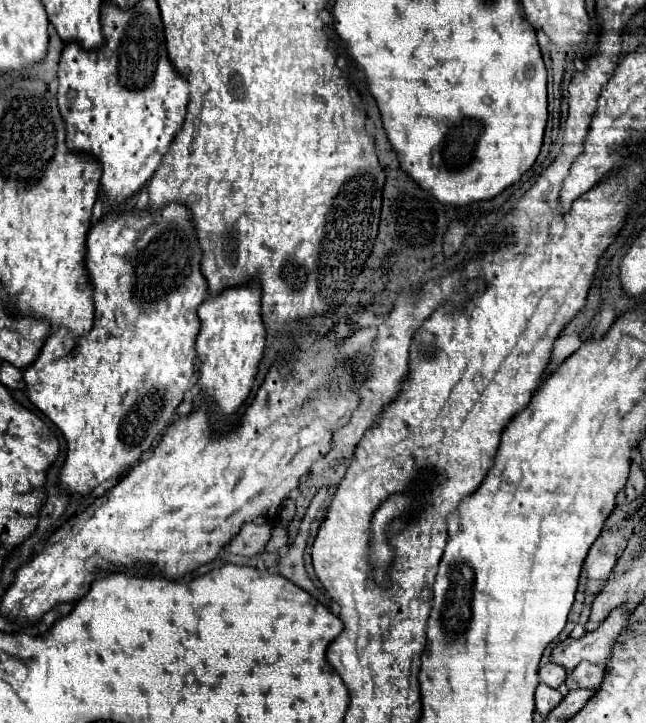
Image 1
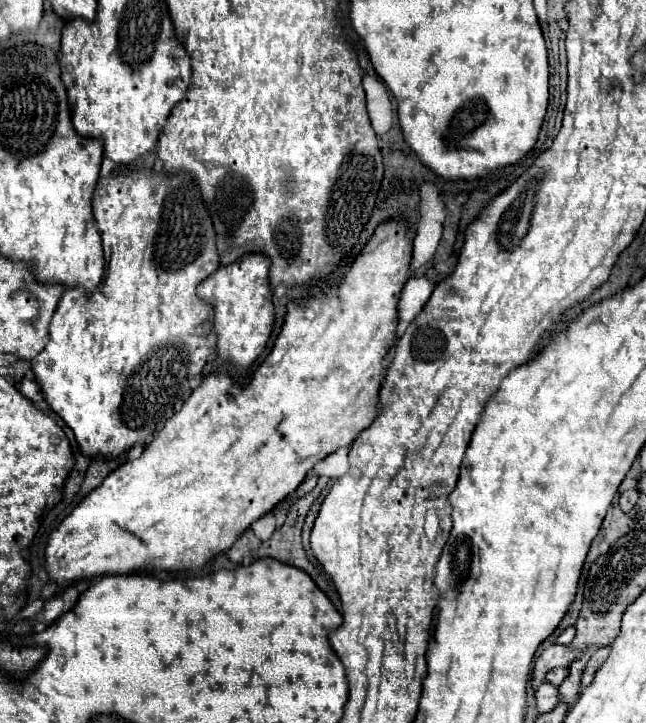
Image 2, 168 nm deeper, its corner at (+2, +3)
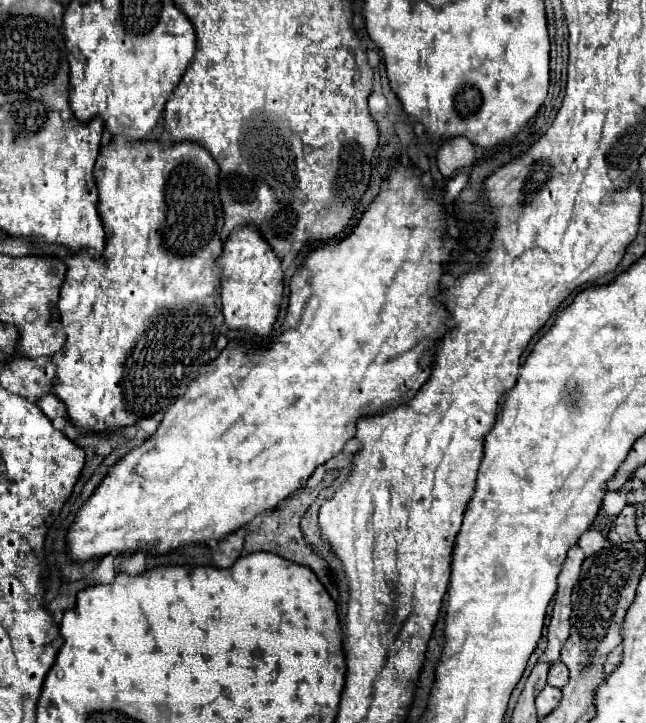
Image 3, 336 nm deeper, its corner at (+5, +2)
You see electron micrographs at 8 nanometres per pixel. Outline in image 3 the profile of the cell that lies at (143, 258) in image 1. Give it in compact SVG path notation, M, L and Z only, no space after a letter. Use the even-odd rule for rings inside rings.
M114 137L110 145L100 149L100 155L94 167L94 177L98 185L98 213L106 231L106 249L98 259L92 259L90 253L76 253L64 259L68 273L60 289L58 313L66 329L66 343L56 355L52 355L52 363L56 365L56 383L52 387L52 393L66 405L68 419L72 421L72 425L84 433L126 429L126 427L136 425L140 419L152 417L158 411L166 411L176 401L180 391L184 393L184 385L198 375L198 367L210 361L210 351L224 323L224 317L220 311L220 271L216 267L216 259L222 253L220 231L224 225L224 215L222 215L222 205L218 199L218 185L216 185L218 165L212 159L212 155L204 147L196 143L188 143L188 141L162 147L158 141L144 139L144 141L130 143L122 137Z

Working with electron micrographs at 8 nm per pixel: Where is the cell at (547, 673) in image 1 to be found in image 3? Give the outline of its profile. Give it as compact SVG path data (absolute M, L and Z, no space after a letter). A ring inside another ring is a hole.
M556 661L548 671L548 685L564 687L568 683L568 669L562 661Z

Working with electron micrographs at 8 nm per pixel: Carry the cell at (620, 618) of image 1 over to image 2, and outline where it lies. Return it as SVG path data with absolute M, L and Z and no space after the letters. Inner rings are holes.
M553 644L547 650L543 650L543 654L535 660L533 666L533 678L531 678L533 690L537 690L537 686L545 680L545 674L549 670L553 670L555 666L569 666L579 656L581 656L579 650L573 650L569 646L559 646L559 644Z

